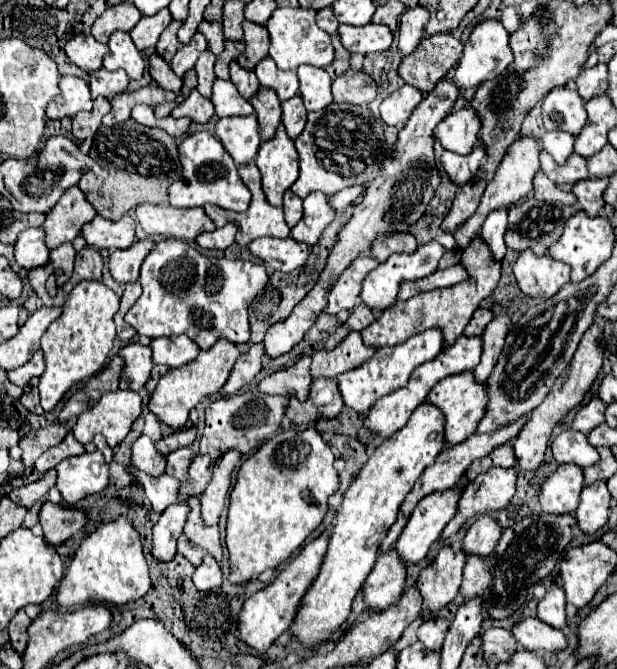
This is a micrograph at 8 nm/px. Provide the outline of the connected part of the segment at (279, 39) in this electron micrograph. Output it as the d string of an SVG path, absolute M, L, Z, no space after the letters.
M276 8L270 20L266 22L270 34L270 58L280 70L296 70L300 64L312 64L326 68L334 60L334 46L330 34L318 28L316 10L302 8Z

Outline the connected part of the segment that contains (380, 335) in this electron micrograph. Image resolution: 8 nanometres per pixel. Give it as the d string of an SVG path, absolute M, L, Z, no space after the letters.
M476 234L472 238L472 242L462 250L460 264L468 272L468 278L464 282L458 282L450 288L436 288L430 292L422 292L406 302L396 302L394 306L386 308L376 322L372 322L366 330L362 330L362 338L364 338L366 346L380 348L380 346L402 344L406 338L410 338L418 332L424 332L432 326L442 328L442 332L446 334L444 346L450 346L450 342L454 342L458 336L462 336L462 332L464 332L466 324L470 322L472 314L476 312L480 300L490 296L494 292L494 288L498 286L502 262L492 256L488 244L482 240L480 234Z

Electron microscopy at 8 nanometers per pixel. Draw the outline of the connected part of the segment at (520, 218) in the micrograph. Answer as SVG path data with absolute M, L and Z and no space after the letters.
M528 198L526 202L518 202L510 208L508 214L508 230L506 230L506 246L514 252L524 252L532 250L536 256L544 256L548 248L562 236L566 220L576 212L576 206L564 206L558 202L546 202L546 200L536 200Z

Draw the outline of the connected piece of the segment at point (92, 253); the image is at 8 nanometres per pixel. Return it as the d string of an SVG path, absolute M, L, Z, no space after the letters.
M84 246L76 254L76 266L72 278L62 286L64 294L70 294L70 290L82 280L102 280L102 270L104 270L104 258L100 256L100 252L92 246Z

